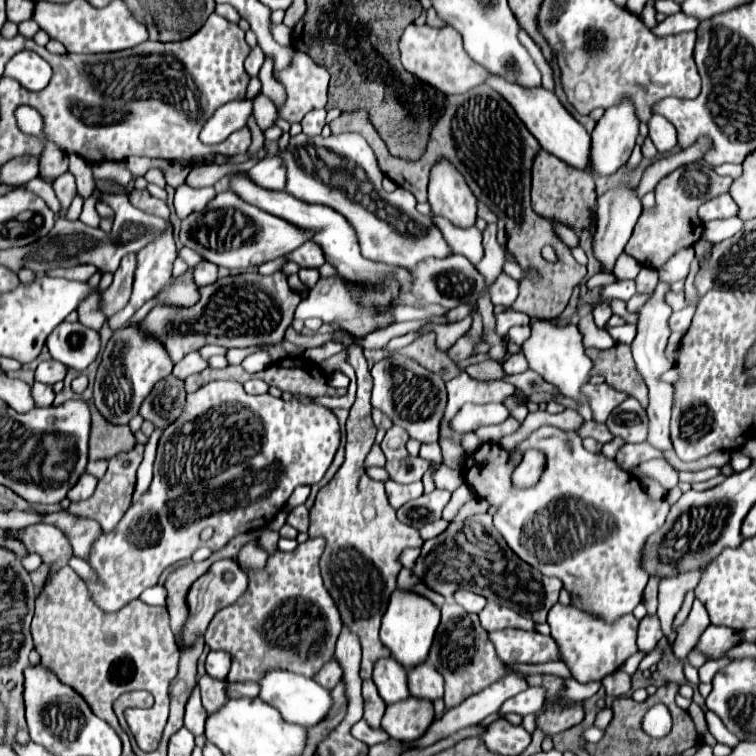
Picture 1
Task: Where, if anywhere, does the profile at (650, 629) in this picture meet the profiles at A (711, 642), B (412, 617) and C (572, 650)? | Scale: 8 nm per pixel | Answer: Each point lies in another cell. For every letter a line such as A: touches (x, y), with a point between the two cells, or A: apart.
A: apart
B: apart
C: touches (636, 636)

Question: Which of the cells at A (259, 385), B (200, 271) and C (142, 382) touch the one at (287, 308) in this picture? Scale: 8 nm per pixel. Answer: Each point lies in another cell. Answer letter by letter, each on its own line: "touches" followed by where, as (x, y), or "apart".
A: apart
B: touches (208, 283)
C: touches (156, 342)

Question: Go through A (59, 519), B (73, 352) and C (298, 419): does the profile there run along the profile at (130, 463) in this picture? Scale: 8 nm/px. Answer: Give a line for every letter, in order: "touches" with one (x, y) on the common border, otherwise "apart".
A: touches (87, 518)
B: apart
C: touches (118, 523)

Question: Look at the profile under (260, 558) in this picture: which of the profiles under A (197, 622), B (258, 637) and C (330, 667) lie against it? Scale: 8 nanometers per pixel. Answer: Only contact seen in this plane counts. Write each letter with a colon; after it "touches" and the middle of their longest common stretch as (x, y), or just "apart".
A: touches (239, 564)
B: touches (257, 570)
C: apart

